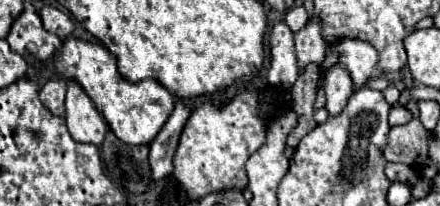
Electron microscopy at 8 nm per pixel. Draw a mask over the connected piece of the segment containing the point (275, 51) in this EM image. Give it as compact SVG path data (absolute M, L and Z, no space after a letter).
M283 21L271 29L269 47L271 47L271 67L267 75L269 85L291 89L293 83L297 81L297 63L295 63L293 33Z

